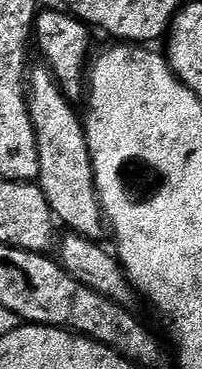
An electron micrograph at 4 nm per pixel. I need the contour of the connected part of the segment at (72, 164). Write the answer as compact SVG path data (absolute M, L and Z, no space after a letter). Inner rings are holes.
M46 65L33 66L26 79L26 94L28 97L28 112L36 130L38 141L38 161L40 162L40 178L38 186L46 193L46 201L53 215L61 224L68 226L69 232L85 235L88 239L99 240L100 223L102 227L102 212L100 198L96 195L96 178L92 172L92 158L88 148L88 138L84 132L81 116L76 116L73 104L62 93L60 83L52 76L52 70Z

